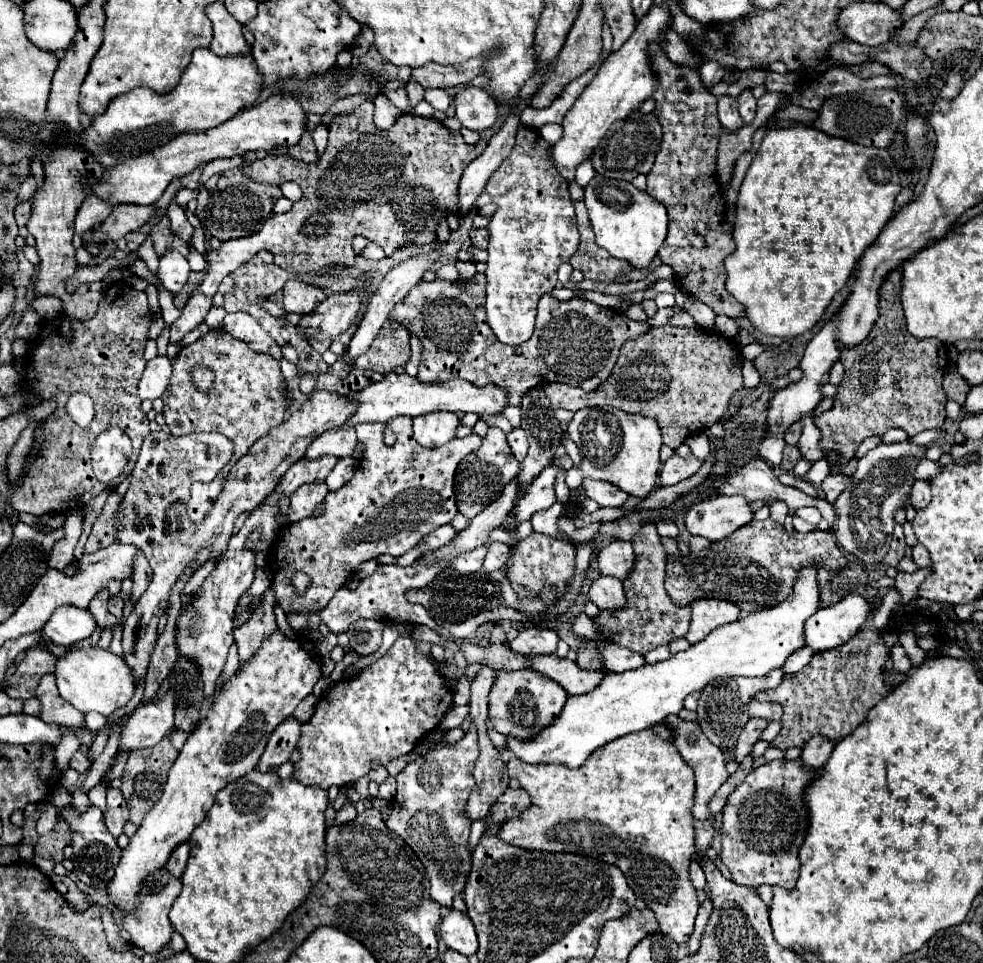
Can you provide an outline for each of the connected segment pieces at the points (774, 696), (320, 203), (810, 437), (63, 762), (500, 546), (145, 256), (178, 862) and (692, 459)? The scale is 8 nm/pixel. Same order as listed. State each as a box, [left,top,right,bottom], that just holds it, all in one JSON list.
[[759,613,891,749],[171,101,487,343],[799,415,823,461],[55,727,79,773],[483,543,509,573],[137,237,159,275],[165,843,189,877],[661,455,703,485]]

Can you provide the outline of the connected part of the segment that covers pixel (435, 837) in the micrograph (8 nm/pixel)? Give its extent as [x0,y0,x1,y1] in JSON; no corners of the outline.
[387,729,477,907]

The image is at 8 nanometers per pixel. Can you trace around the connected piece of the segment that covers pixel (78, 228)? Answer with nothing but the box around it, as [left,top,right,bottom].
[73,195,113,235]

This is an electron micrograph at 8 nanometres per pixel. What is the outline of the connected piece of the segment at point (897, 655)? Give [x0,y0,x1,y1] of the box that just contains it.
[891,643,911,673]

